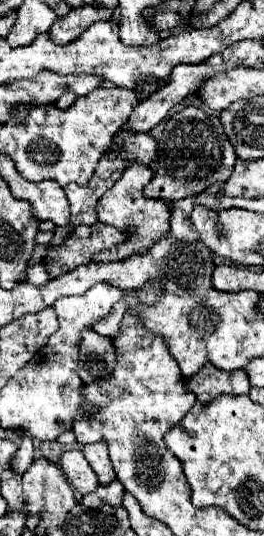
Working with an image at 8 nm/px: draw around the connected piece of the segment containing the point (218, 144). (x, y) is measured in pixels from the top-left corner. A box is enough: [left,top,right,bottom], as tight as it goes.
[143,105,237,201]

